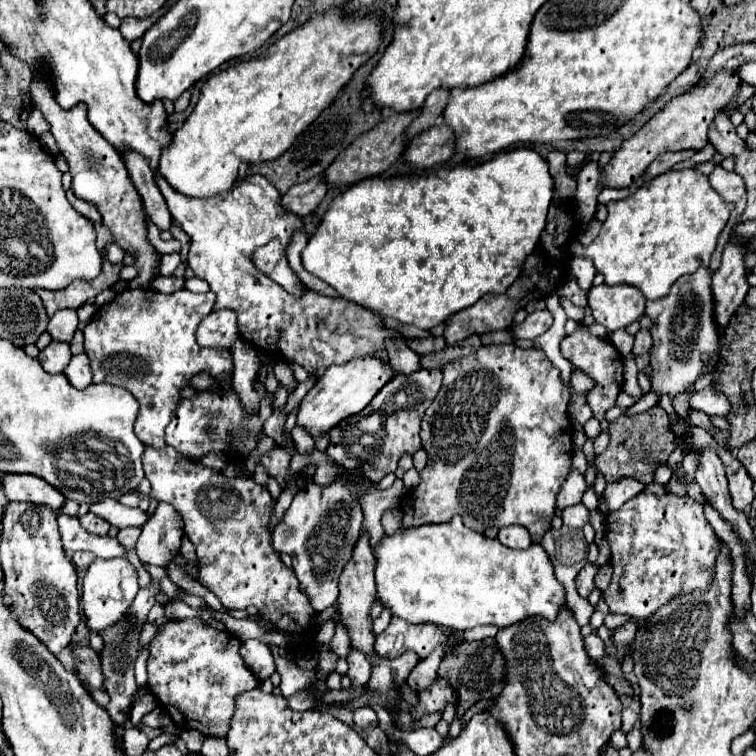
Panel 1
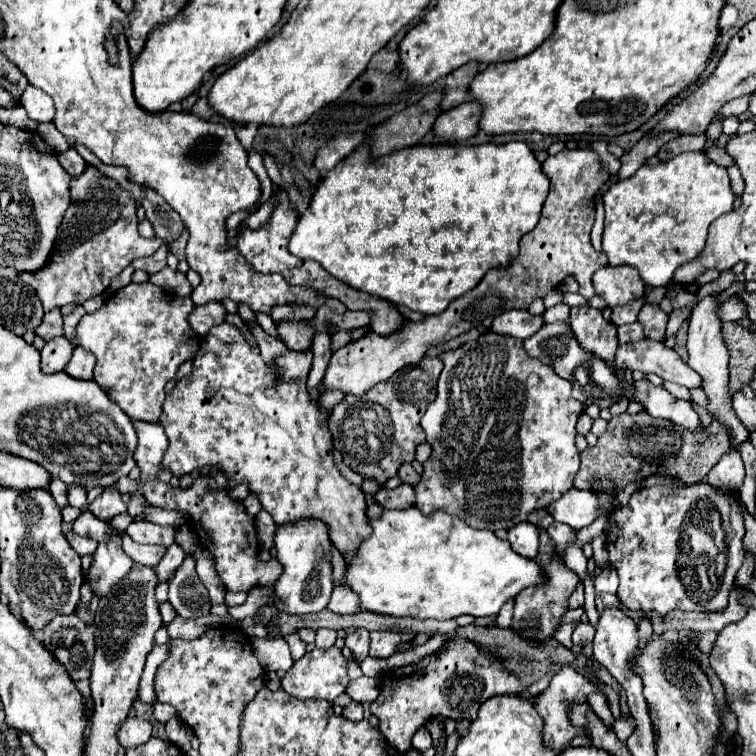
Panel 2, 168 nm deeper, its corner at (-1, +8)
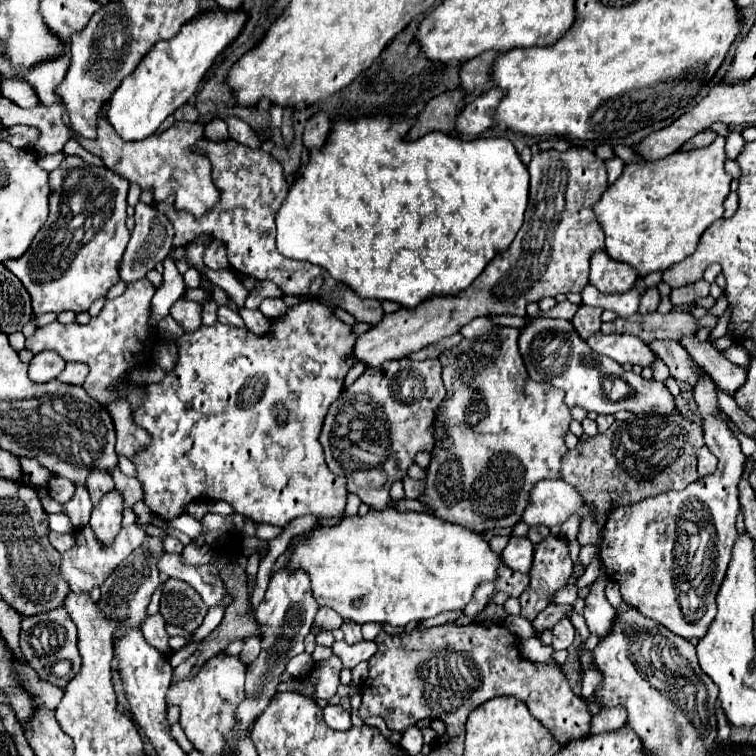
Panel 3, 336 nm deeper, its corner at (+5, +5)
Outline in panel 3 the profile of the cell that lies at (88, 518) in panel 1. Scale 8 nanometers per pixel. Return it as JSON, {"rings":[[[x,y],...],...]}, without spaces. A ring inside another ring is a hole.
{"rings":[[[100,469],[90,471],[86,489],[88,489],[90,497],[92,497],[92,505],[98,505],[98,501],[100,501],[106,493],[110,493],[110,489],[114,489],[112,475],[110,475],[108,471],[100,471]]]}

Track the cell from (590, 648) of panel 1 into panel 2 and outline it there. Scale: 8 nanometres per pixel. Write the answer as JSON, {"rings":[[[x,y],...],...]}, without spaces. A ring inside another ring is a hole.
{"rings":[[[578,622],[574,626],[574,632],[572,632],[572,642],[578,644],[578,646],[588,646],[594,638],[594,628],[590,624],[584,624],[584,622]]]}

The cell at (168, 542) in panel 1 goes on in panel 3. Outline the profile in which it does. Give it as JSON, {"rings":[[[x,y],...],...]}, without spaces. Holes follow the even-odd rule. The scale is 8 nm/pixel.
{"rings":[[[128,525],[128,527],[122,527],[118,537],[114,539],[112,547],[102,547],[92,529],[86,527],[86,529],[78,529],[76,531],[76,545],[62,553],[62,577],[70,583],[70,589],[74,593],[80,593],[80,591],[90,591],[92,587],[100,587],[102,581],[116,569],[118,563],[122,563],[138,545],[142,545],[142,541],[146,539],[146,531],[138,525]]]}

